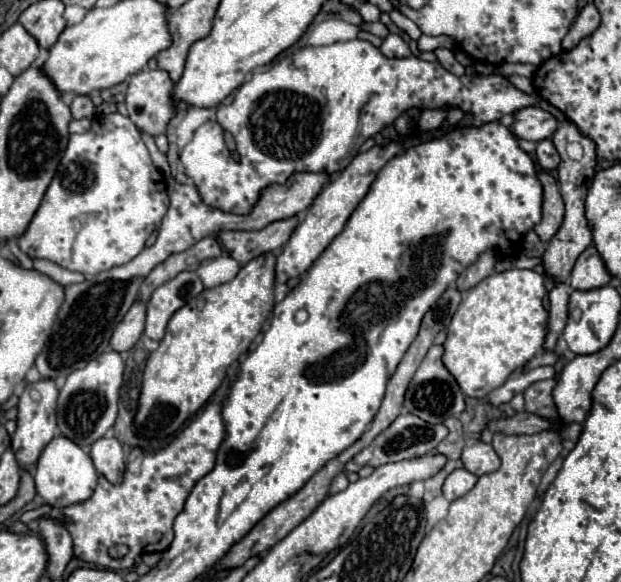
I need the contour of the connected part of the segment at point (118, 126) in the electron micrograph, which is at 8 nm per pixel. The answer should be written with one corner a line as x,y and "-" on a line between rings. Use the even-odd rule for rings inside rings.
99,114
93,118
91,128
83,134
71,134
69,146
63,154
59,170
43,196
43,202
31,220
27,232
19,238
21,252
31,258
43,258
55,262
67,270
83,274
99,274
133,260
143,248
169,206
165,178
153,166
147,146
143,144
137,126
115,114

